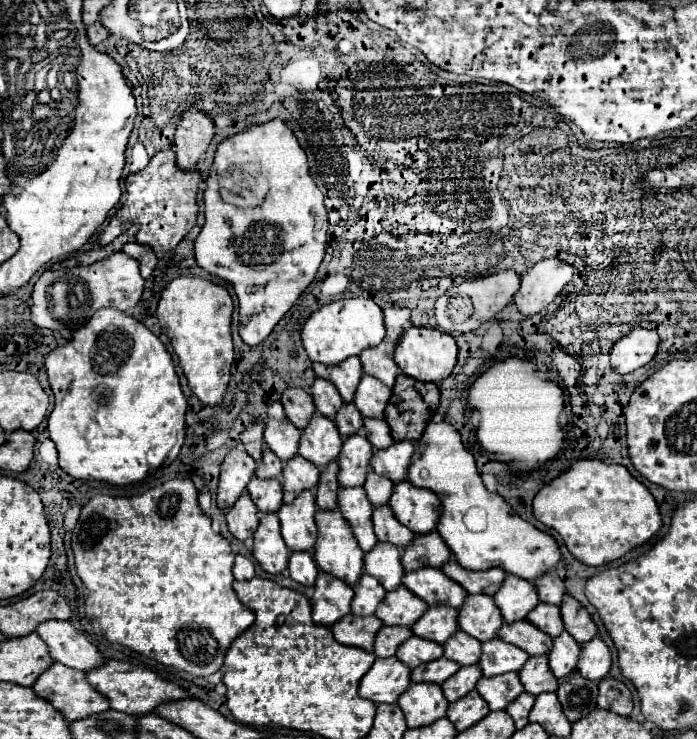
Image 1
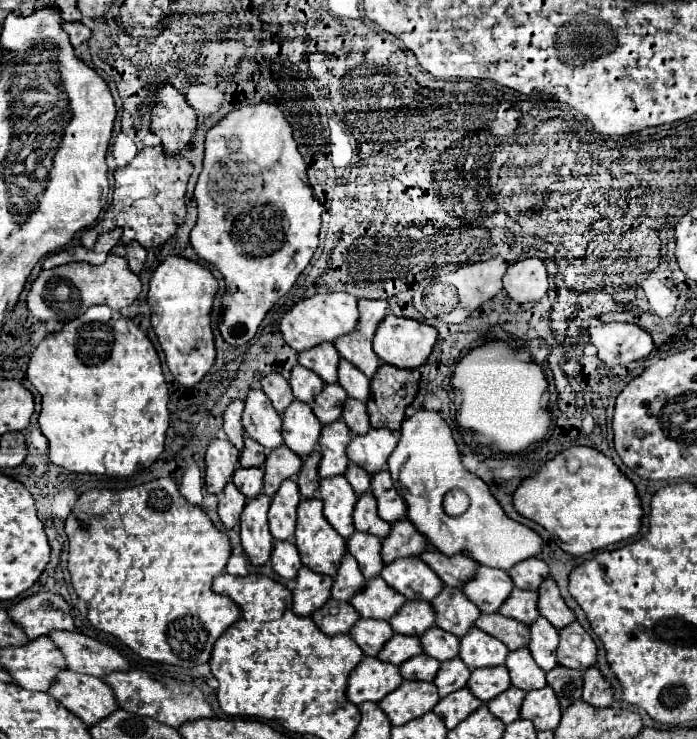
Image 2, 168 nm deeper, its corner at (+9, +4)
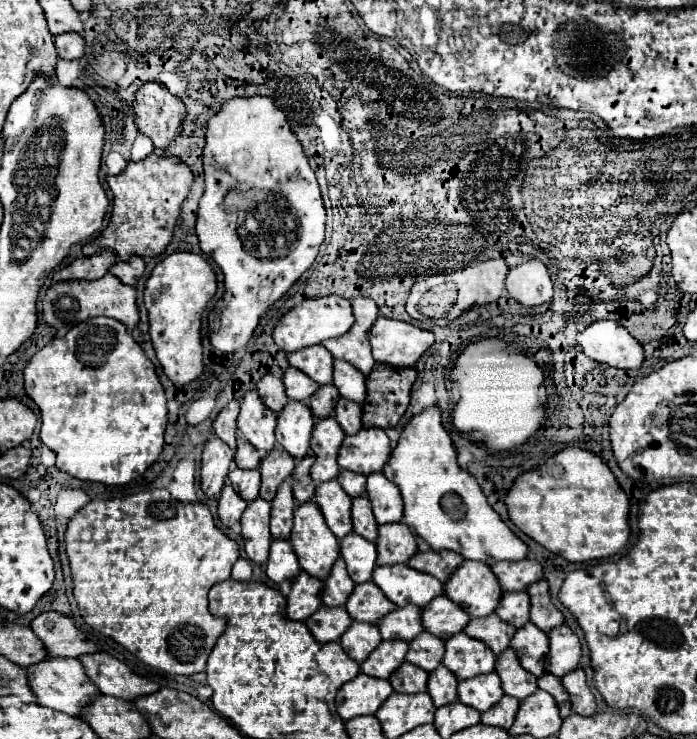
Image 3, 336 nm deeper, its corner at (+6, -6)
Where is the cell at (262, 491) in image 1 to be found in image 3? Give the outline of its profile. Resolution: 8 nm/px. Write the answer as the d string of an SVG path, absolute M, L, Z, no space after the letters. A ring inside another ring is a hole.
M234 468L228 472L228 480L232 482L232 488L238 492L238 496L244 498L246 502L250 502L258 496L258 484L260 484L260 472L258 470Z

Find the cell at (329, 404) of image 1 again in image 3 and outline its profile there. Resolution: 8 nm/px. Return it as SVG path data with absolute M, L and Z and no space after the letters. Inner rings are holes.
M290 366L284 372L284 386L286 386L286 396L292 400L300 400L300 402L308 402L308 398L318 390L318 384L306 376L302 370Z

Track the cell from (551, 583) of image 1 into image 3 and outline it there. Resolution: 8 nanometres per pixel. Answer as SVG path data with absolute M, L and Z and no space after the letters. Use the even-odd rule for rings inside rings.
M524 558L518 562L496 562L490 566L494 576L498 578L504 592L526 590L528 584L542 578L542 566L536 560Z

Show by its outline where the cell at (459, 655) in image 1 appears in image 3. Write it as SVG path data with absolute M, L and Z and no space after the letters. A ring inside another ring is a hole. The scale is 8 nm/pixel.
M420 632L410 644L406 652L406 660L410 664L416 664L418 668L432 672L442 662L444 642L428 632Z

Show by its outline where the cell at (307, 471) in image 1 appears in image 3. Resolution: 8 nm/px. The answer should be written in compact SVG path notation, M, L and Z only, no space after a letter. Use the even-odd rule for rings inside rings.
M274 446L262 462L260 462L260 474L262 474L262 484L260 484L260 498L272 502L276 488L280 482L284 482L294 470L294 458L282 448Z

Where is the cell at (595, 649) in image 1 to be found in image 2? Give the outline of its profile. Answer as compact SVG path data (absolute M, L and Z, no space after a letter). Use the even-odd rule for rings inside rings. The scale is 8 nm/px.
M573 622L571 626L559 630L559 636L561 636L557 648L559 664L581 672L595 664L597 646L579 622Z

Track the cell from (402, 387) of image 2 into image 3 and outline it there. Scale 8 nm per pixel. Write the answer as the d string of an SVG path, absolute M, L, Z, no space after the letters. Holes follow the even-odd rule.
M374 364L372 372L366 376L366 402L362 404L362 424L366 428L394 428L408 408L410 388L414 380L414 368L392 368L388 364Z

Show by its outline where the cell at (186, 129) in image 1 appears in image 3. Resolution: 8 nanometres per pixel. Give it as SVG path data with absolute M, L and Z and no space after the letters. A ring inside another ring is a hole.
M158 82L142 84L134 94L134 122L156 148L166 148L180 132L184 104Z

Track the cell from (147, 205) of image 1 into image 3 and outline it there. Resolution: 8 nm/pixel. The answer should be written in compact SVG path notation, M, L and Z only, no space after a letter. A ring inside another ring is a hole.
M150 154L140 162L128 162L126 170L118 176L106 176L112 190L112 220L106 230L88 242L82 252L84 256L94 256L102 250L112 250L120 260L130 256L158 256L166 250L172 230L180 218L180 206L190 192L194 174L178 158Z

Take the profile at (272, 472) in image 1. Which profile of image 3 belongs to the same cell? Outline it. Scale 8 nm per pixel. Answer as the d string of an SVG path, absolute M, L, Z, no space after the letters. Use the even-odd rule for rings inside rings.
M238 434L238 438L236 438L236 444L238 444L236 454L234 454L236 466L238 466L238 468L258 468L262 454L260 454L254 446L250 446L250 442L244 440L240 434Z

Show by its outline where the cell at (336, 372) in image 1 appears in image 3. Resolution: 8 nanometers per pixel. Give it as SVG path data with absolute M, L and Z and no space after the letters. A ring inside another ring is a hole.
M306 346L294 352L286 354L288 362L308 374L318 384L330 384L332 382L332 362L334 358L330 352L322 346Z

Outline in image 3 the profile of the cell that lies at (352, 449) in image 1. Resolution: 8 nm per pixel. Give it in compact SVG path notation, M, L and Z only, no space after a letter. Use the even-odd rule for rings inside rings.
M332 416L322 418L314 424L310 448L316 456L316 462L310 468L310 476L316 484L334 480L338 476L340 468L336 462L336 456L338 456L338 448L342 444L342 440L344 440L344 432Z

